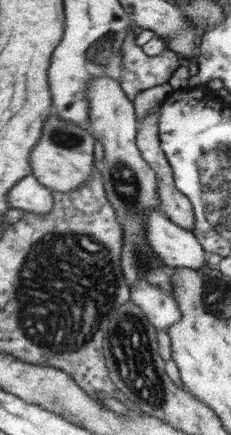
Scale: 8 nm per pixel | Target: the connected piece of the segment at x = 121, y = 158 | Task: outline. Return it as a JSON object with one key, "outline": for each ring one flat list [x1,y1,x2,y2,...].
{"outline":[[111,76,95,78,88,83,86,89,86,100,90,109,90,116,86,129,94,137,94,141,99,141,103,145,103,160,99,163,100,173,102,175,103,187,105,188,107,199,116,211,116,220,121,225,123,235,123,248,121,249,121,267,124,273,126,283,129,286,135,285,139,280,147,280,149,285,155,285,163,289,167,295,174,295,175,285,171,284,171,278,174,274,174,268,165,267,165,264,155,256,149,242,145,240,147,235,147,217,151,210,158,210,159,198,157,193,156,175,151,166,142,158,139,148,136,146,136,135,138,132,137,115,133,108,133,102,126,96,122,90,120,82]]}

